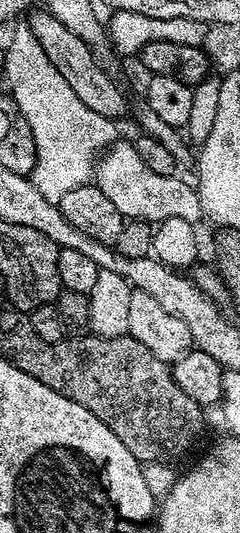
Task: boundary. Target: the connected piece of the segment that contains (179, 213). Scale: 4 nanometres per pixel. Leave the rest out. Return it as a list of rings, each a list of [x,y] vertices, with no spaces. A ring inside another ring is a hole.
[[[117,139],[105,149],[96,160],[95,184],[101,188],[103,195],[119,207],[126,219],[136,219],[150,223],[158,223],[165,219],[185,219],[192,223],[202,220],[201,200],[196,188],[185,181],[180,181],[177,175],[159,175],[151,171],[139,159],[139,151],[132,140]]]

